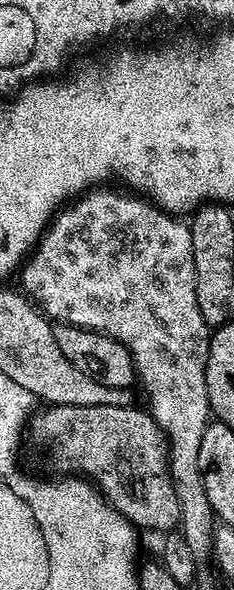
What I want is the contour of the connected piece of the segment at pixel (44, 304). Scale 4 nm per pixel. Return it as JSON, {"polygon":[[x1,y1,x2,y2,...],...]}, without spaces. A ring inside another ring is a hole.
{"polygon":[[114,186,91,187,83,192,81,196,71,199,69,203,54,213,54,218,50,221,49,228,42,233,37,244,34,245,34,251,26,257,20,269,20,277,22,276,20,288,27,297,32,298,33,303,51,321,75,324,78,328,90,328,93,332,103,332,112,338,116,338,130,351,130,356,134,360,137,383,139,385,142,383,142,388,146,391,146,400,150,403,148,405,150,417,162,427,162,432,166,435,166,442,170,449,170,477,174,480,174,489,180,502,180,514,182,515,180,534,188,542,188,546,191,547,199,569,205,570,209,564,210,566,212,564,214,530,216,527,214,507,212,502,208,502,208,490,204,490,204,474,200,470,200,438,204,438,204,430,212,420,210,399,208,398,208,382,206,381,206,367,208,366,208,350,210,349,212,328,211,325,207,324,204,314,201,313,200,302,196,296,196,266,194,265,190,225,185,219,179,218,175,213,166,211,165,208,155,204,149,198,143,198,130,190,117,192,116,189,110,187]]}

